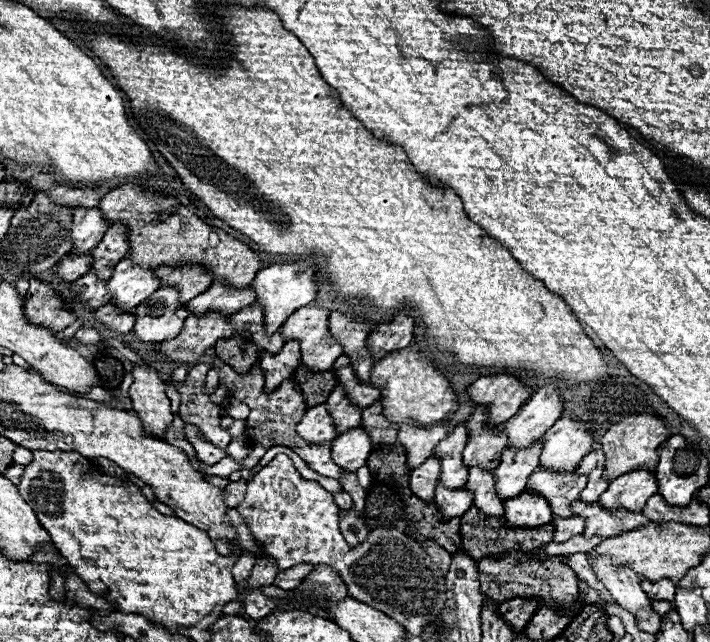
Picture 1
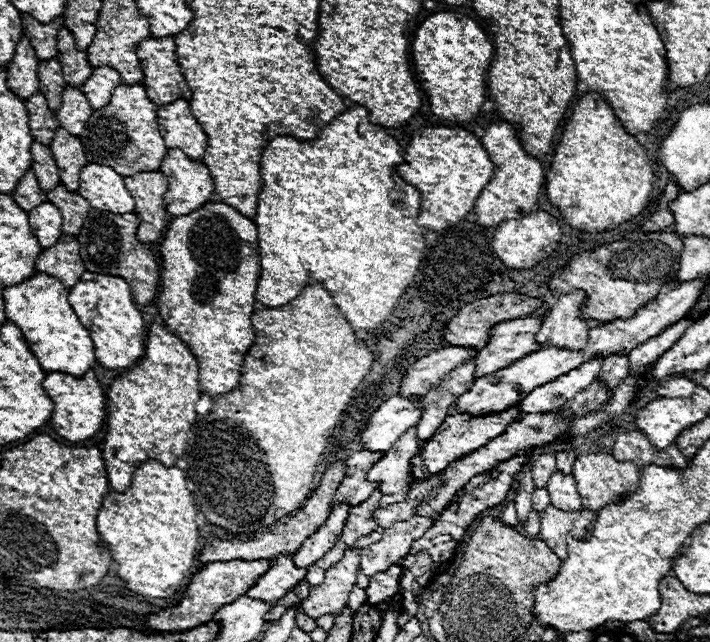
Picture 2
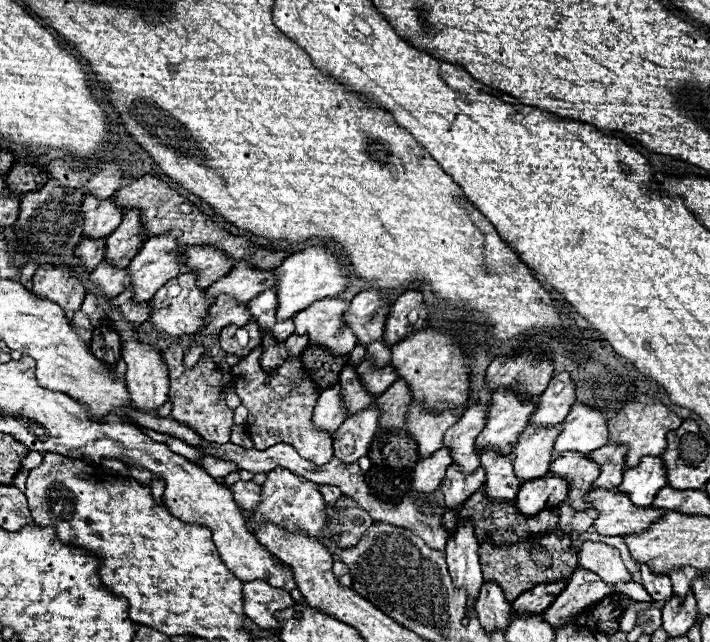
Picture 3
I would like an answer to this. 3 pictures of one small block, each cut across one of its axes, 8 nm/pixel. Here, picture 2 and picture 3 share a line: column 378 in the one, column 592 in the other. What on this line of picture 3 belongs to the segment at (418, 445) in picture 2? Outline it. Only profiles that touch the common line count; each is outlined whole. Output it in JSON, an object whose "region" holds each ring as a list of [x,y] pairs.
{"region":[[[566,452],[560,458],[556,458],[550,466],[552,474],[560,474],[570,482],[568,498],[566,502],[576,510],[590,508],[590,502],[586,500],[588,492],[594,490],[592,484],[600,476],[600,464],[594,460],[580,456],[578,452]]]}

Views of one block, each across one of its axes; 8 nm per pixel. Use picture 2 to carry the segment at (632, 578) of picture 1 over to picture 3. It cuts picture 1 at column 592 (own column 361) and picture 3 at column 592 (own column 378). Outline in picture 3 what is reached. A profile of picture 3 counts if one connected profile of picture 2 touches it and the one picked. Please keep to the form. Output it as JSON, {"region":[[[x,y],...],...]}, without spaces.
{"region":[[[584,540],[580,546],[580,552],[578,552],[578,564],[580,564],[580,568],[596,572],[608,584],[632,580],[630,572],[626,570],[626,566],[620,558],[620,552],[614,546],[608,546],[604,542]]]}

